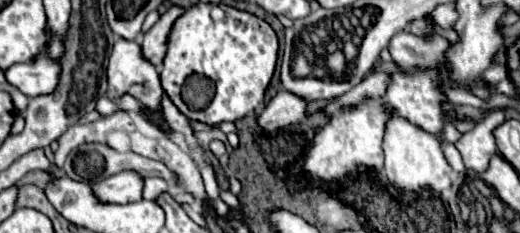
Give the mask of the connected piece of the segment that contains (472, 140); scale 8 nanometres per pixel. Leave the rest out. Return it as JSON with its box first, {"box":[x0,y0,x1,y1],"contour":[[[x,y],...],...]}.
{"box":[456,112,504,172],"contour":[[[494,112],[482,122],[478,122],[470,132],[466,132],[458,142],[456,148],[464,158],[466,170],[484,172],[488,168],[490,158],[496,154],[496,140],[494,130],[504,120],[504,112]]]}

